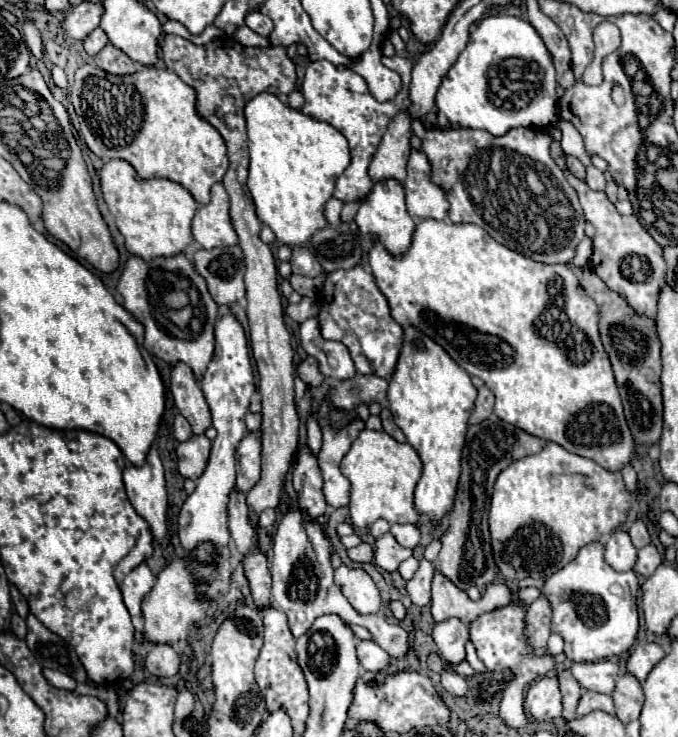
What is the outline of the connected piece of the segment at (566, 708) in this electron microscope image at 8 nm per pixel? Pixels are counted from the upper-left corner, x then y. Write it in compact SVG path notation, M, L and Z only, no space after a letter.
M561 671L559 681L561 681L561 693L563 693L563 717L573 719L577 701L583 693L583 687L575 681L575 677L571 677L569 671Z

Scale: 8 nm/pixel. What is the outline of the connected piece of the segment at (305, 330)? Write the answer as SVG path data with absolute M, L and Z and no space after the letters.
M315 317L301 323L299 339L301 339L301 345L307 351L307 355L311 355L319 361L319 371L325 377L335 377L335 379L345 381L357 373L347 347L339 341L325 341L319 335Z

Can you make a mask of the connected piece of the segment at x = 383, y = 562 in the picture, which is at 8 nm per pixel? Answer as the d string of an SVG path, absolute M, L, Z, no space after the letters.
M385 533L375 543L375 565L383 571L395 571L401 561L411 557L413 551L401 547L391 533Z

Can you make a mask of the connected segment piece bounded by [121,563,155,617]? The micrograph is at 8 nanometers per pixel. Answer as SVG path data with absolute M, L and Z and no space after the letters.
M145 563L135 567L125 577L125 581L121 585L121 593L123 593L123 601L125 601L131 617L141 615L141 601L153 589L153 585L155 585L155 575L151 573L151 569Z

